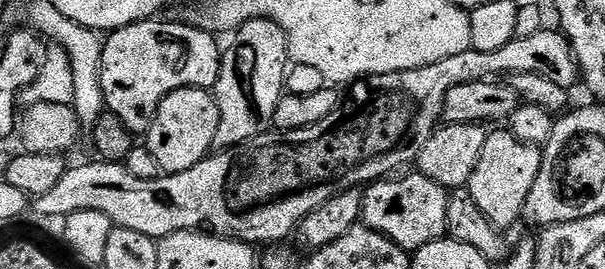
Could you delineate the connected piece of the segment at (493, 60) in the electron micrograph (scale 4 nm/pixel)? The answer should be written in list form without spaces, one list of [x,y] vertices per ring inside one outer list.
[[[545,27],[537,35],[532,35],[530,39],[517,39],[516,37],[514,37],[509,43],[505,43],[505,47],[500,47],[498,51],[477,51],[476,49],[469,48],[465,50],[465,52],[461,55],[449,55],[449,59],[441,59],[441,63],[433,63],[429,67],[417,67],[413,71],[397,71],[396,73],[386,73],[385,75],[377,75],[376,77],[368,77],[366,79],[360,80],[358,84],[354,86],[354,89],[356,88],[355,98],[353,98],[352,101],[348,103],[348,105],[346,102],[346,104],[344,104],[342,108],[338,109],[337,111],[333,111],[333,115],[329,115],[325,119],[321,119],[321,123],[313,123],[313,127],[301,127],[300,129],[294,129],[293,131],[268,131],[266,133],[262,133],[262,135],[260,135],[259,137],[254,137],[253,140],[246,141],[244,145],[234,145],[232,149],[224,149],[222,151],[212,152],[201,163],[197,163],[193,167],[189,167],[189,171],[181,171],[180,173],[169,173],[166,175],[160,175],[157,179],[153,179],[152,181],[150,181],[149,179],[137,179],[137,175],[129,175],[126,164],[123,163],[112,163],[110,161],[105,161],[102,159],[95,159],[95,162],[93,162],[92,165],[72,164],[65,171],[65,175],[61,175],[61,180],[59,180],[59,182],[57,182],[57,184],[55,184],[52,189],[50,189],[49,191],[45,191],[45,195],[34,198],[33,213],[35,209],[35,213],[39,217],[56,217],[56,219],[62,219],[64,217],[68,217],[69,215],[73,215],[77,211],[101,211],[101,215],[109,215],[109,219],[112,221],[112,223],[114,223],[116,227],[120,229],[128,229],[129,231],[141,231],[141,235],[149,235],[150,237],[156,239],[162,239],[168,237],[169,235],[173,235],[174,233],[185,233],[188,231],[210,231],[212,234],[214,234],[214,236],[225,237],[229,241],[244,241],[247,245],[250,245],[252,247],[260,247],[259,245],[267,245],[263,247],[271,247],[274,246],[276,243],[286,242],[283,240],[285,240],[286,237],[290,235],[290,233],[292,236],[292,234],[294,234],[296,230],[298,230],[299,224],[303,220],[305,220],[305,218],[308,217],[310,213],[312,213],[313,211],[317,211],[317,207],[321,207],[325,203],[329,203],[329,199],[333,199],[339,193],[344,193],[345,191],[349,191],[350,189],[359,189],[360,187],[366,187],[380,179],[386,178],[388,175],[394,174],[396,171],[399,171],[394,171],[394,169],[399,169],[402,167],[402,165],[409,164],[410,161],[411,164],[418,162],[421,151],[425,147],[425,143],[429,143],[429,139],[432,135],[435,134],[436,129],[440,128],[443,108],[445,107],[445,95],[449,95],[449,91],[453,91],[453,87],[457,87],[461,83],[473,83],[474,81],[486,81],[488,79],[495,79],[500,76],[498,73],[504,73],[504,75],[510,75],[513,73],[528,73],[529,75],[541,75],[545,79],[551,80],[552,83],[557,83],[557,87],[561,87],[565,90],[570,90],[572,88],[571,84],[573,84],[574,81],[576,84],[577,81],[577,66],[575,64],[575,56],[573,56],[573,54],[571,53],[571,44],[567,42],[567,38],[563,36],[562,32],[556,31],[554,28],[552,29],[553,30],[551,30],[551,27]]]

